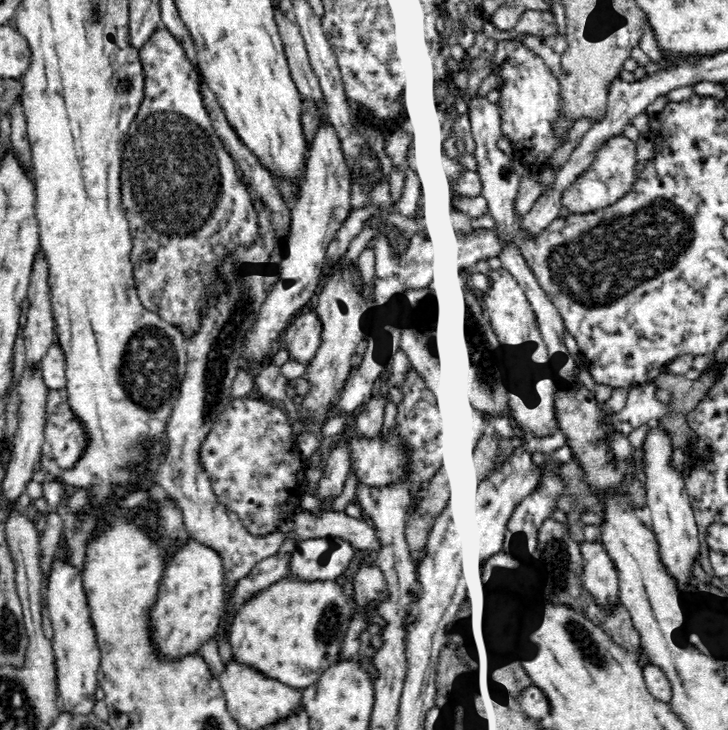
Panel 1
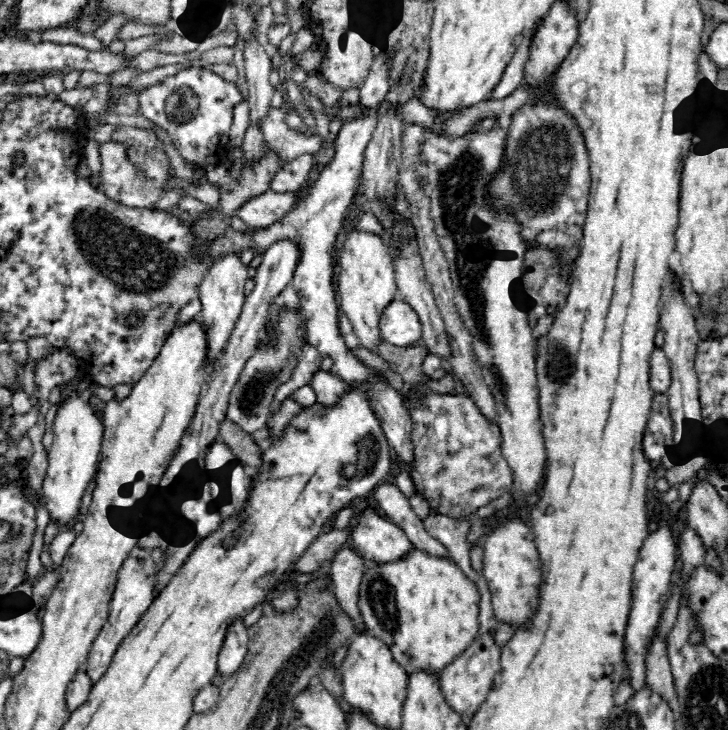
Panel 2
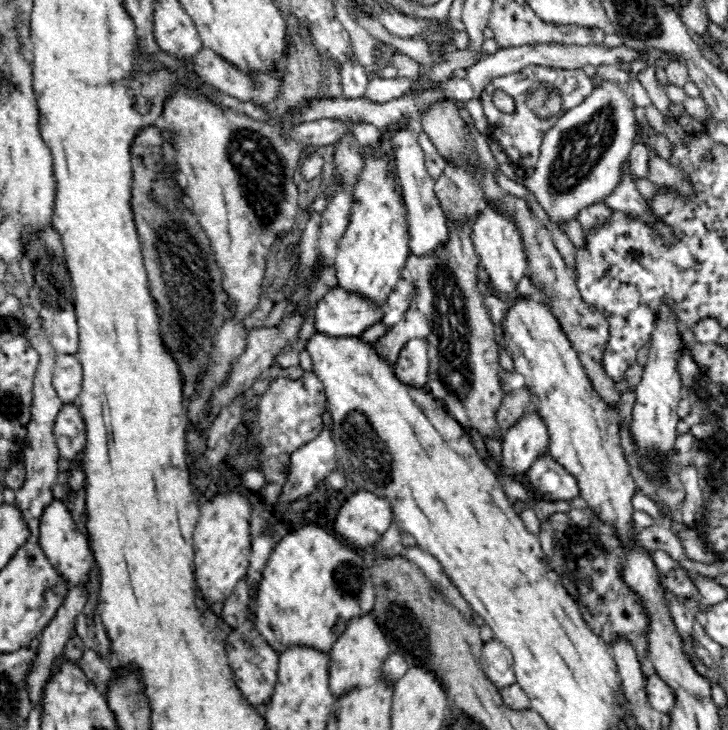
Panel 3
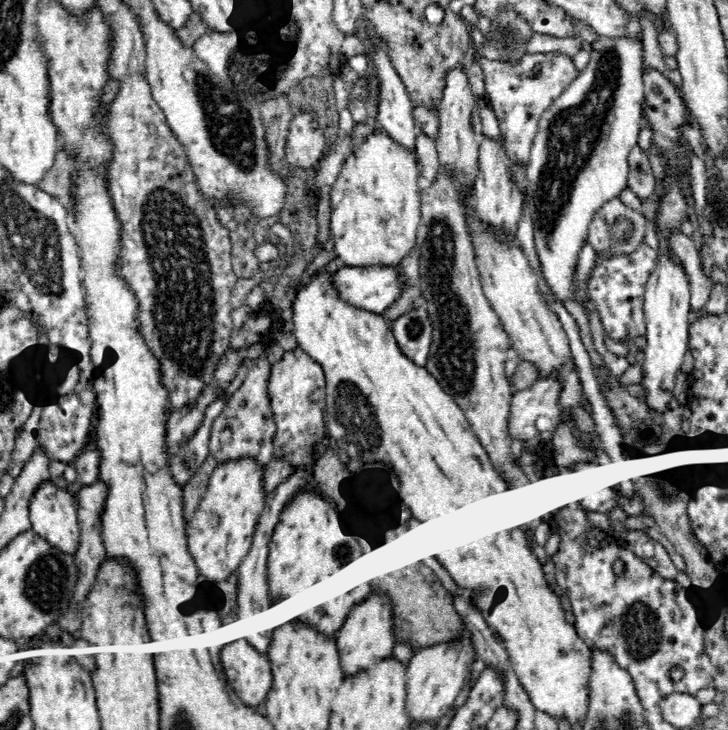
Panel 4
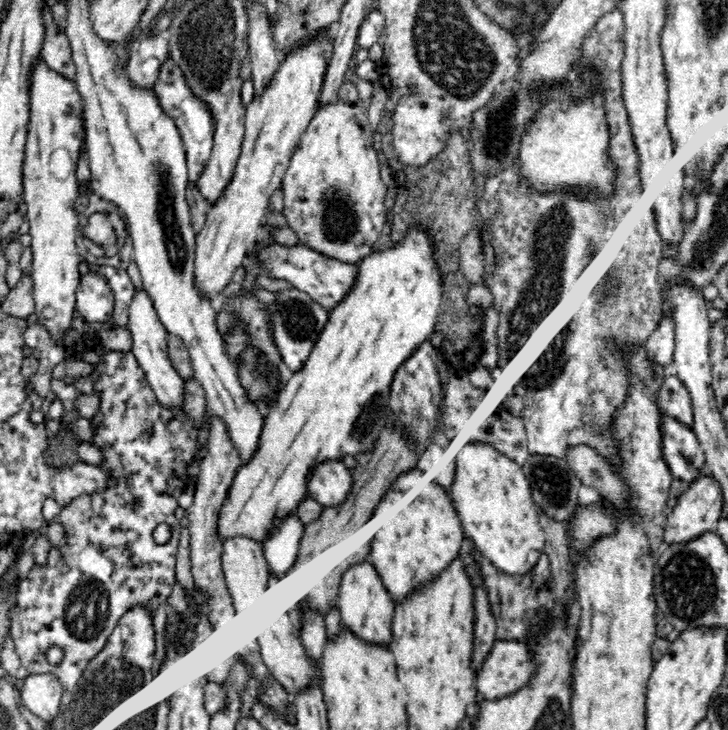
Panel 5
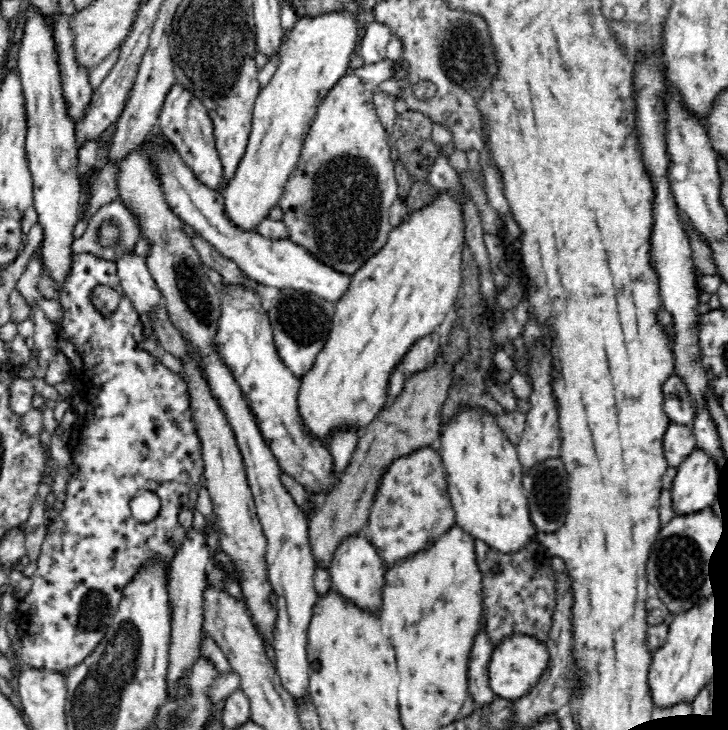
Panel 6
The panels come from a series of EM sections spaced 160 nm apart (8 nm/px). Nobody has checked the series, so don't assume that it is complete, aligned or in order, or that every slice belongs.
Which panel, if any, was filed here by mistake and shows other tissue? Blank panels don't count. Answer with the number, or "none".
none

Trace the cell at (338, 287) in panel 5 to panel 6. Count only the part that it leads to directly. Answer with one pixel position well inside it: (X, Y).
(276, 262)

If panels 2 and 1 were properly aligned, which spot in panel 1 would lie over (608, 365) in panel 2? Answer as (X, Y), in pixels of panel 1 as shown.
(104, 368)

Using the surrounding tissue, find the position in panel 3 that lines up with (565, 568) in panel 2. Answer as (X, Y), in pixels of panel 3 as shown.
(162, 568)

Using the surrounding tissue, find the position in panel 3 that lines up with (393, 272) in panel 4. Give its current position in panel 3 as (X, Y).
(396, 283)

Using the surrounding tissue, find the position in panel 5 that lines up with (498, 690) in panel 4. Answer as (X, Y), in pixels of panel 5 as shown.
(243, 692)

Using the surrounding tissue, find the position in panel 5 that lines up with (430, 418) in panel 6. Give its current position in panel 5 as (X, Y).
(427, 415)

